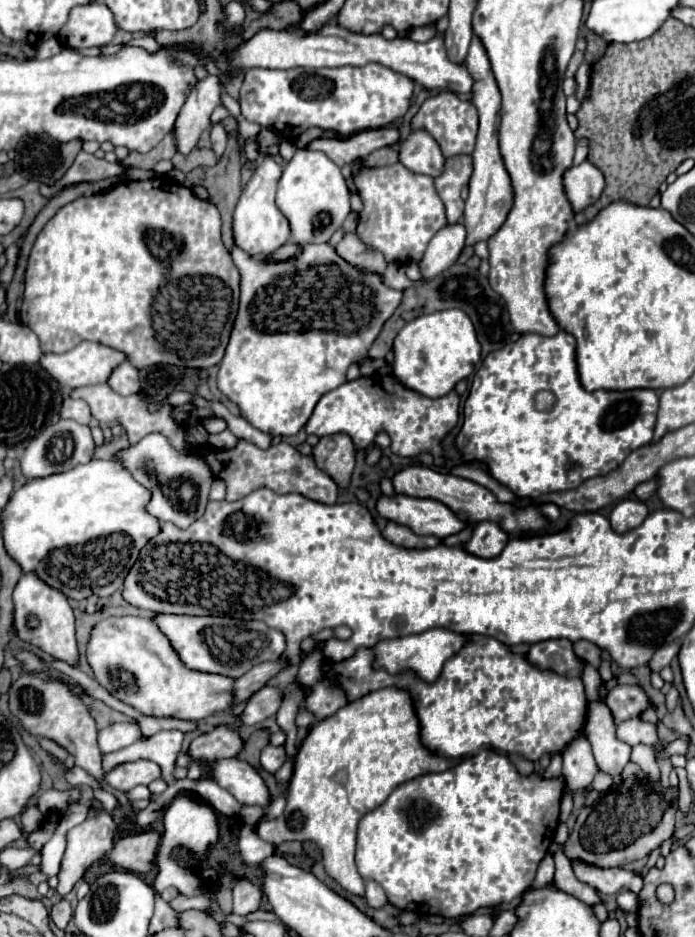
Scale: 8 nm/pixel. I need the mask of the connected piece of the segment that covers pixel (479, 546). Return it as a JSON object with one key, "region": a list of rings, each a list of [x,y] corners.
{"region":[[[481,521],[475,527],[473,537],[463,545],[469,553],[477,557],[497,557],[507,545],[509,535],[497,521]]]}

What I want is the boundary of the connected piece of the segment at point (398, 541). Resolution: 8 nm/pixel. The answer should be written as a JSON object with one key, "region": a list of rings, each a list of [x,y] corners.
{"region":[[[391,521],[383,529],[383,537],[387,541],[391,541],[393,545],[407,547],[407,549],[425,549],[425,547],[439,545],[439,539],[437,537],[421,537],[421,535],[415,535],[411,529],[407,529],[403,525],[397,525],[397,523],[391,523]]]}

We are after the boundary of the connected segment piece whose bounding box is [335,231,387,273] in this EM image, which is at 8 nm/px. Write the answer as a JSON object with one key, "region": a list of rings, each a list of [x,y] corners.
{"region":[[[355,231],[345,233],[345,237],[341,239],[341,243],[335,249],[345,261],[349,261],[351,265],[355,265],[363,271],[383,273],[387,267],[383,253],[375,253],[375,249],[367,249],[367,245],[363,245],[363,241],[359,241],[359,233],[355,233]]]}

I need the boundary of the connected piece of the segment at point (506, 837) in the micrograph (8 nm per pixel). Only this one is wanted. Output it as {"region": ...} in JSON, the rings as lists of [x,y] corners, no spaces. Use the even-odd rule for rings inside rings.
{"region":[[[479,751],[443,773],[425,773],[401,783],[393,793],[361,817],[357,829],[355,863],[363,879],[375,879],[395,907],[419,915],[457,917],[481,907],[513,901],[527,889],[559,823],[563,775],[545,779],[537,773],[521,775],[497,751]]]}

